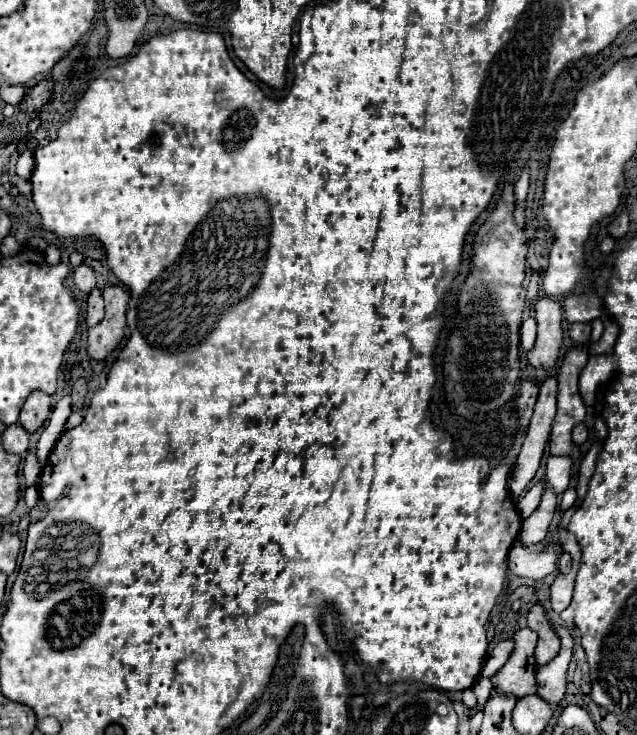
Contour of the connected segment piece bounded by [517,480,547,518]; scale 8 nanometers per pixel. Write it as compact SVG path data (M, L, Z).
M547 480L537 482L537 484L523 496L523 500L517 502L517 510L519 510L521 518L529 518L529 516L537 510L539 500L541 500L541 494L543 494L543 490L545 490L545 484L547 484Z

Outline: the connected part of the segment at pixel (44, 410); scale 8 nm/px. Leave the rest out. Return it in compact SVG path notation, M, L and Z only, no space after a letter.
M33 392L21 408L19 424L27 432L37 432L47 420L49 412L51 412L51 396L47 396L45 392Z

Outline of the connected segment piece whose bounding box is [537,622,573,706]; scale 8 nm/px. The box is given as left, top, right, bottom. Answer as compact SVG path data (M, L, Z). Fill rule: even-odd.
M551 622L551 628L557 632L561 640L561 650L549 664L537 668L537 688L539 688L537 694L549 704L557 706L567 690L567 668L573 654L573 636L561 624Z

